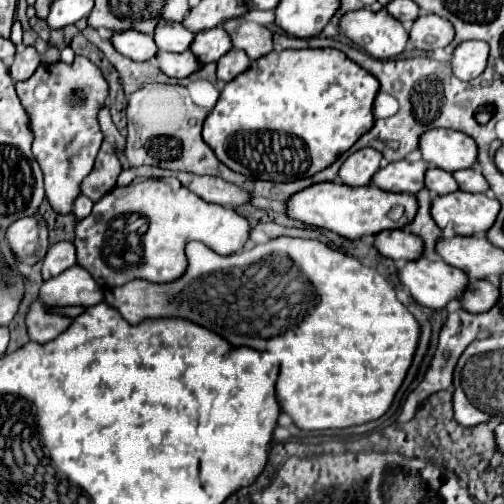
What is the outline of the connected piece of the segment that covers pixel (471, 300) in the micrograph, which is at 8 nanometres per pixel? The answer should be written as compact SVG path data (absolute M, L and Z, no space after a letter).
M484 280L484 282L474 282L472 290L468 290L468 294L464 294L464 298L460 300L462 306L472 312L472 314L482 314L488 312L500 298L500 286Z

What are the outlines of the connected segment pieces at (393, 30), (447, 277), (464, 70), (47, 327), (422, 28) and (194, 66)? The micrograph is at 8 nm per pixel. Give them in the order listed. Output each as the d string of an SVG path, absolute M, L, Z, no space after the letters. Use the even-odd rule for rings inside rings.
M370 8L348 12L342 16L340 28L354 44L374 58L388 60L406 50L406 28L384 8L380 12L372 12Z
M428 258L408 262L400 268L400 280L418 304L434 310L442 310L448 302L460 300L470 286L470 278L462 270L444 260L432 262Z
M478 40L462 42L452 56L454 76L464 82L478 78L488 66L488 52L490 46L486 42L478 42Z
M34 300L26 312L26 328L32 342L44 344L54 340L58 334L62 334L72 324L72 318L66 314L50 312L50 308L42 306L38 300Z
M436 14L420 16L410 30L410 48L436 50L446 48L454 40L454 26Z
M186 50L184 54L160 52L156 56L156 62L158 62L160 70L170 78L188 78L190 74L200 70L200 62L196 60L196 56L190 50Z

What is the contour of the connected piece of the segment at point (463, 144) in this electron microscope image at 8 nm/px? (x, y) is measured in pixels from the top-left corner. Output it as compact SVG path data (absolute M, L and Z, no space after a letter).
M444 128L424 134L420 138L420 152L426 162L446 172L472 168L478 158L478 146L468 134Z

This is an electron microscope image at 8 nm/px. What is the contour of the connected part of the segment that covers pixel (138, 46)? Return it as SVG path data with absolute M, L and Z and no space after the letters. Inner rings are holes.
M134 30L128 34L114 34L112 44L120 54L124 54L136 62L148 62L158 54L154 38L146 36L146 34L136 34Z

